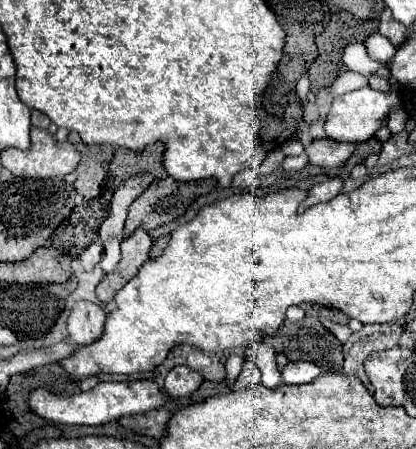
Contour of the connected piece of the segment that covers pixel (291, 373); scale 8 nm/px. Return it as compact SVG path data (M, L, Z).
M297 361L297 363L289 363L283 371L283 383L289 385L303 385L303 383L311 383L313 379L317 379L321 375L321 369L315 363L307 363L307 361Z

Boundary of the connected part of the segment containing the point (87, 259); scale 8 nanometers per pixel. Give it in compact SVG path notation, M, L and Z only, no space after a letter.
M93 243L91 247L87 247L81 255L79 255L79 263L83 265L85 271L93 271L93 267L99 263L103 255L103 245L101 243Z

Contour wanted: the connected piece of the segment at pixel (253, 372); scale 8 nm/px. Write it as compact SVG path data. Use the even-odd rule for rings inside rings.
M245 361L243 371L239 373L237 381L233 383L233 389L235 389L235 391L243 391L243 389L249 389L251 385L259 385L259 383L261 383L259 367L257 367L253 361Z

